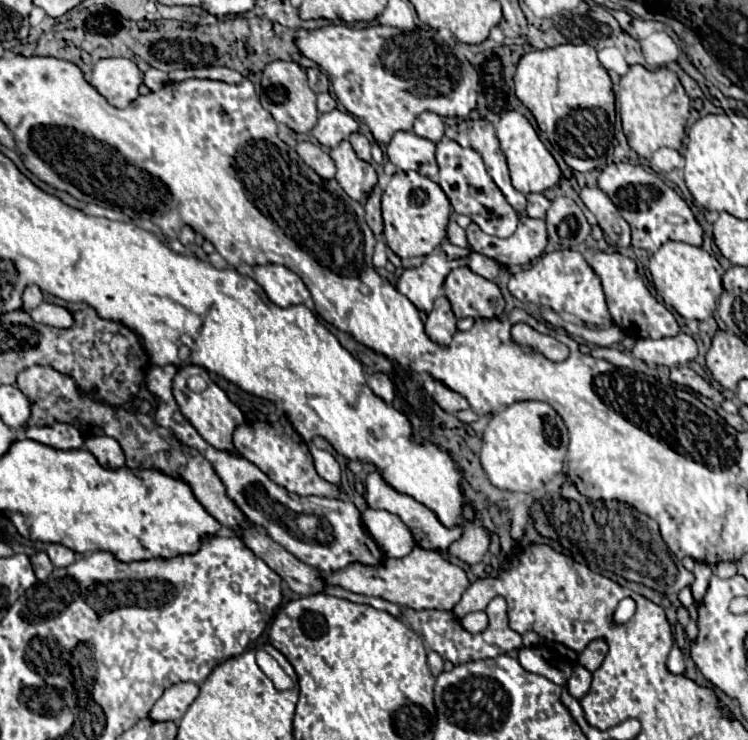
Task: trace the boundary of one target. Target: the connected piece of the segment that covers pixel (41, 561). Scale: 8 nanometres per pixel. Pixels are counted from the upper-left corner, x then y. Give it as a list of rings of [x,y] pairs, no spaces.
[[[35,553],[31,557],[31,565],[33,565],[33,571],[35,571],[35,575],[37,575],[39,581],[47,579],[51,575],[51,571],[53,571],[53,565],[51,565],[47,553]]]

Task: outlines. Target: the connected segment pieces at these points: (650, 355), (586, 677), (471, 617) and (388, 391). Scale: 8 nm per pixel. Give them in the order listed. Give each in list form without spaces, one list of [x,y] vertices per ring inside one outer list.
[[[679,333],[675,337],[667,339],[637,339],[633,347],[633,357],[641,359],[645,363],[655,363],[655,365],[665,365],[665,367],[675,367],[675,365],[685,365],[697,357],[697,345],[695,341]]]
[[[575,665],[573,667],[573,675],[567,681],[567,691],[575,699],[579,699],[579,697],[583,697],[587,693],[589,687],[591,687],[591,673],[587,669],[583,669],[581,665]]]
[[[475,611],[475,613],[467,613],[461,619],[461,625],[471,631],[471,633],[481,633],[487,627],[487,615],[485,611]]]
[[[375,373],[375,375],[371,375],[369,387],[371,387],[371,391],[373,391],[377,397],[381,397],[385,403],[391,403],[391,401],[393,401],[393,383],[391,383],[391,379],[389,379],[385,373]]]

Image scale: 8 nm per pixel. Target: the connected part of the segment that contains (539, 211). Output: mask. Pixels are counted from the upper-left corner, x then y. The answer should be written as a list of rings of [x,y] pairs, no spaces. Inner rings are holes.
[[[541,193],[527,195],[527,215],[533,219],[545,219],[545,213],[549,209],[549,199]]]

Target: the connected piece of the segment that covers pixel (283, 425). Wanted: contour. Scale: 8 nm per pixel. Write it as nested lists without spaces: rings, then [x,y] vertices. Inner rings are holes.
[[[279,419],[275,421],[275,425],[269,421],[245,421],[245,425],[239,425],[237,453],[247,461],[255,463],[265,475],[269,475],[277,485],[285,487],[289,493],[295,493],[301,497],[317,495],[317,497],[331,497],[331,499],[339,499],[341,495],[337,485],[317,475],[313,467],[313,457],[305,441],[299,437],[299,433],[291,427],[287,419]]]

